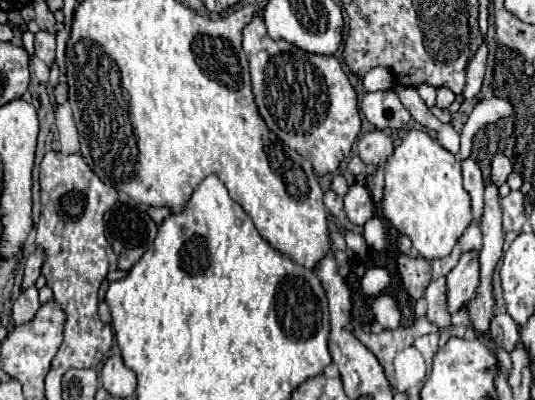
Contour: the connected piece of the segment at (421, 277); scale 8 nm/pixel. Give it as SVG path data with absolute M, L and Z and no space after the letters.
M400 255L398 257L398 271L404 283L404 289L410 293L412 299L420 299L432 279L432 267L430 261L424 257L410 257L410 255Z

